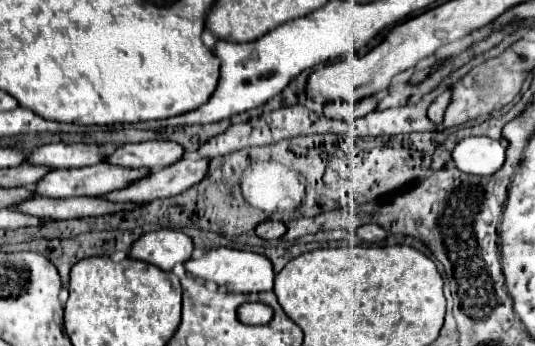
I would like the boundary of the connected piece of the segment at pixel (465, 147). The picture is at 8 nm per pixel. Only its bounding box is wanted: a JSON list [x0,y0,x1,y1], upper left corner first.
[451,137,505,177]

